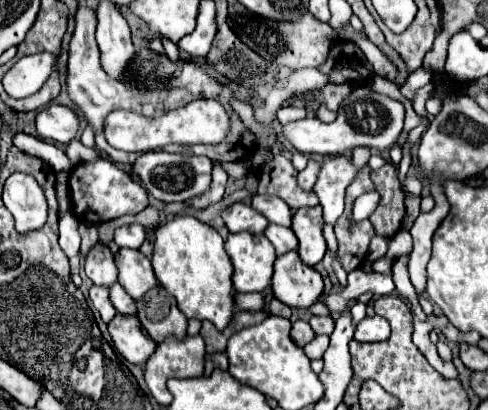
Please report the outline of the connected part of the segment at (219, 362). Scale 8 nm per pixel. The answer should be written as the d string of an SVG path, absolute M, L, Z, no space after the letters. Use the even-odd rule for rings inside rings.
M217 352L217 354L207 354L205 356L205 374L211 374L215 368L221 368L221 370L229 368L225 352Z

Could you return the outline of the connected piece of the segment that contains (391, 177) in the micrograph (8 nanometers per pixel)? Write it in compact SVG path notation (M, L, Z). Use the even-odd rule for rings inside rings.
M385 164L381 170L371 172L371 180L375 184L375 190L381 194L381 204L377 206L377 212L373 212L369 220L377 234L393 238L395 232L401 228L401 220L405 216L403 192L397 180L397 168L393 164Z

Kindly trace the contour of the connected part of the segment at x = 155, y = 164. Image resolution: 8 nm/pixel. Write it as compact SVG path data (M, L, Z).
M153 152L153 156L139 156L133 164L133 172L141 178L141 186L161 202L187 202L205 194L211 184L211 160L207 156Z

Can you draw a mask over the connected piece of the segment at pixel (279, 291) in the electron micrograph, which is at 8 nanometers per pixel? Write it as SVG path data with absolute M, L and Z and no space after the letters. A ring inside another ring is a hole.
M293 250L275 260L271 288L279 302L291 308L309 308L323 292L323 278L315 268L303 264Z

